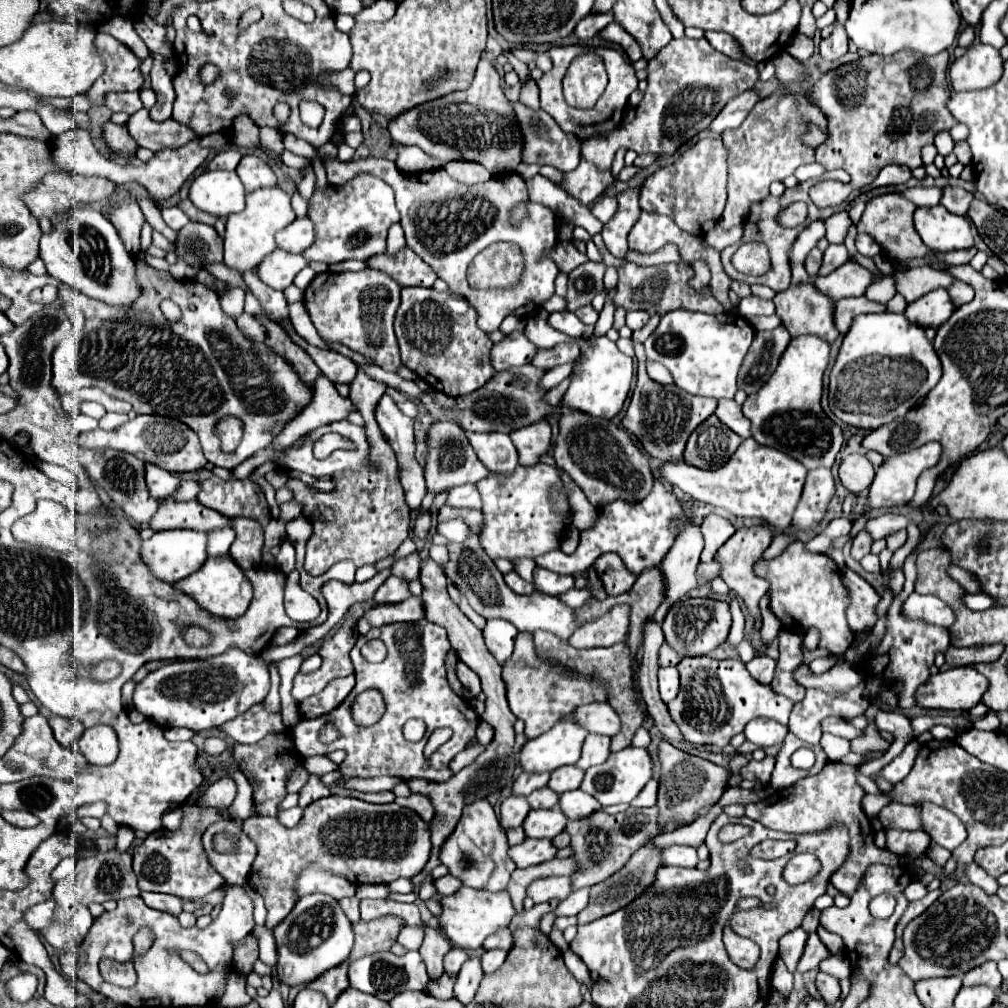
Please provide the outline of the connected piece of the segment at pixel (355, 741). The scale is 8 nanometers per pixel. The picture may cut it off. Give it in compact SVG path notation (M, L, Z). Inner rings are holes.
M425 619L421 623L383 625L383 627L371 629L365 637L359 637L357 645L351 649L351 659L353 659L355 677L357 677L355 689L349 693L349 699L345 699L345 703L341 707L337 707L337 711L333 711L329 717L323 715L321 719L299 721L291 729L291 737L293 737L297 753L301 757L311 757L311 755L325 755L325 753L331 753L337 749L345 749L347 757L339 767L339 771L343 773L341 779L391 775L391 777L399 777L405 781L417 779L417 777L427 779L427 781L437 781L437 783L447 781L451 777L449 761L469 745L469 741L471 741L471 737L475 737L475 729L479 725L479 715L475 713L471 703L467 699L463 699L461 695L457 695L447 683L443 657L449 649L451 647L449 647L445 629L435 623L429 623ZM371 639L379 639L385 643L387 659L383 663L369 663L361 657L359 649L363 647L363 643L367 643ZM365 689L379 689L379 693L383 695L383 701L385 701L383 717L375 725L369 725L369 727L357 725L351 715L351 705L353 705L355 697L359 693L363 693ZM409 719L423 719L427 725L425 737L417 743L409 743L403 737L401 729ZM329 723L337 729L339 737L333 743L323 743L319 739L319 733ZM437 727L453 729L453 737L445 745L441 745L429 759L425 759L423 749L427 745L429 735Z

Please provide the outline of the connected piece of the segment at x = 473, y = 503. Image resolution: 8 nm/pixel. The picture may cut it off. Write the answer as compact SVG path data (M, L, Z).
M473 483L461 485L449 491L447 503L453 507L467 507L467 509L481 509L481 495Z

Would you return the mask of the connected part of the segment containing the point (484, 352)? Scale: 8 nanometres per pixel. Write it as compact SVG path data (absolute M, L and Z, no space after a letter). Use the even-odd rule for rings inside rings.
M403 287L401 305L395 315L395 335L401 347L401 361L411 371L415 371L421 379L425 379L433 389L443 391L451 397L469 395L479 387L483 387L495 375L489 359L493 341L487 337L487 333L479 329L477 311L467 303L465 297L459 297L449 291L437 293L435 289L425 289L425 287Z

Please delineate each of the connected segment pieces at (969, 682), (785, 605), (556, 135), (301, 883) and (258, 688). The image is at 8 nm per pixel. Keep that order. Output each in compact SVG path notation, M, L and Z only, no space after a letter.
M955 667L931 675L925 685L917 689L917 703L925 709L969 711L989 689L987 677L975 667Z
M793 541L779 557L771 561L759 561L755 565L755 573L771 583L771 609L783 627L801 631L815 627L821 633L819 647L835 655L847 651L855 639L847 625L847 607L851 599L841 581L839 567L827 555L811 553L805 549L803 541Z
M513 103L517 117L521 119L521 127L525 127L525 159L523 163L537 163L537 165L553 165L559 171L573 171L581 159L581 139L561 131L551 115L545 111L529 111L523 103Z
M305 867L295 883L295 893L297 897L313 895L313 893L323 893L323 895L333 895L333 899L343 899L343 897L353 897L355 895L355 885L349 883L345 877L335 875L331 871L319 869L319 867Z
M229 649L223 655L209 657L209 659L193 659L193 661L177 661L171 665L163 665L157 671L151 671L135 689L133 703L139 713L143 713L147 719L155 721L159 727L187 727L193 731L205 731L215 729L221 723L227 723L235 719L253 705L261 703L265 695L269 693L269 665L259 655L249 655L241 649Z

